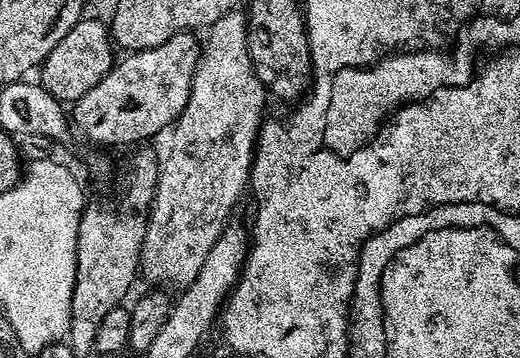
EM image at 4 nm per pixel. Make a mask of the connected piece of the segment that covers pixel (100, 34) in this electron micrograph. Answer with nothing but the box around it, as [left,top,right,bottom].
[38,17,114,103]

